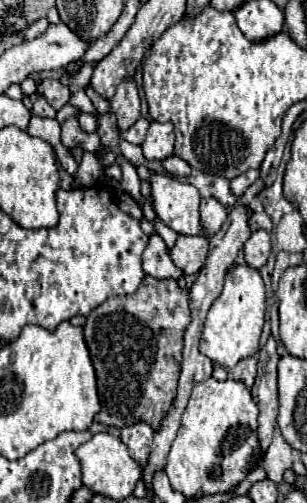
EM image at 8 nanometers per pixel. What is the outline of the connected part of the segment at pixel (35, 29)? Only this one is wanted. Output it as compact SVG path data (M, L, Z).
M46 17L40 18L27 27L25 31L25 39L29 41L39 37L46 31L48 25L49 22Z

